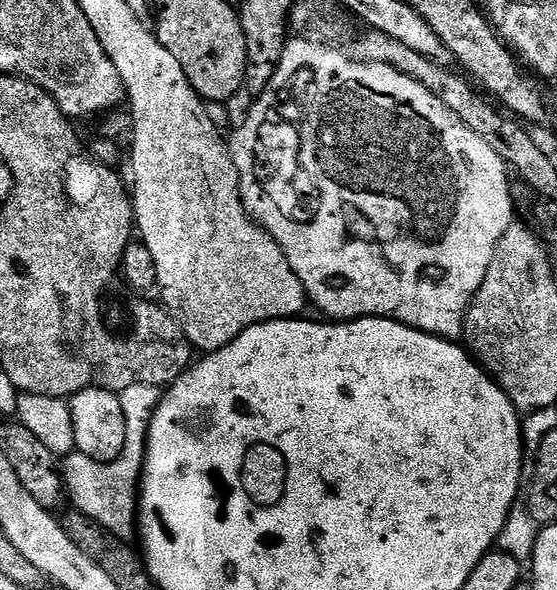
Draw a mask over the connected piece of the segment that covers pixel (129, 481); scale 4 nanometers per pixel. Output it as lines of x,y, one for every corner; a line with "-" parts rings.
70,456
60,466
60,482
68,502
74,505
71,507
123,540
130,540
136,534
141,475
142,462
129,456
115,462
93,462
91,458

